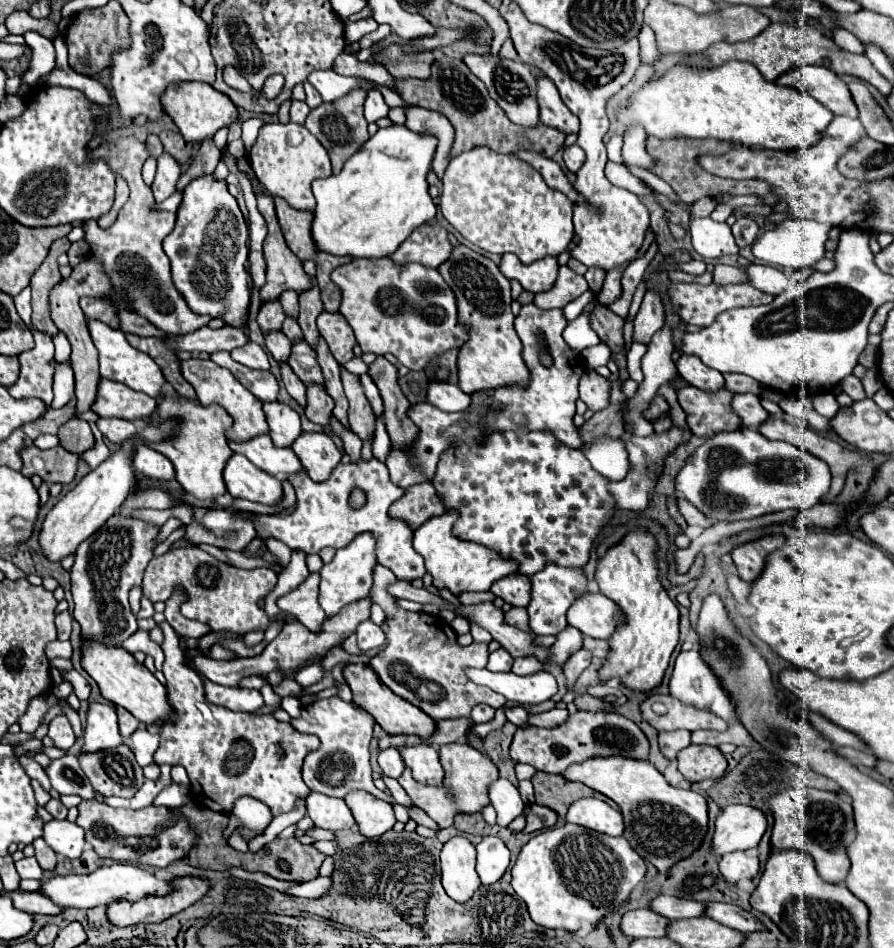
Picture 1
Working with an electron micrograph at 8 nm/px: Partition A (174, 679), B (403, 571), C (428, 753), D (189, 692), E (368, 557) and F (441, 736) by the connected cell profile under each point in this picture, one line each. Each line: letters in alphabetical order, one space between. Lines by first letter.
A D
B
C
E
F

